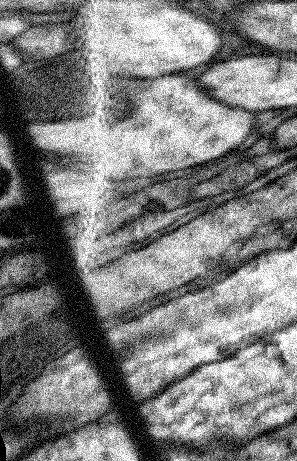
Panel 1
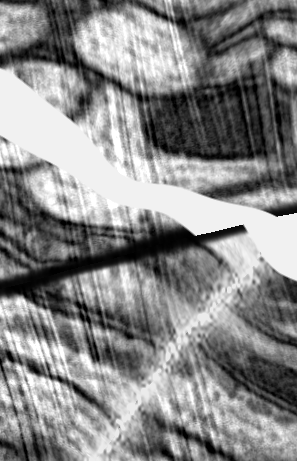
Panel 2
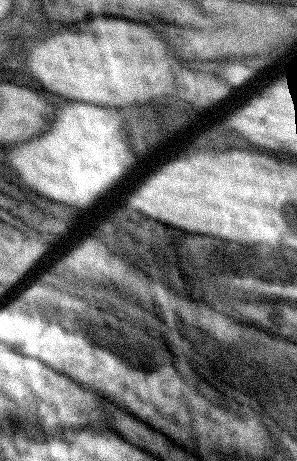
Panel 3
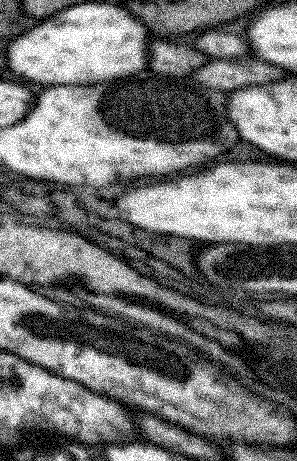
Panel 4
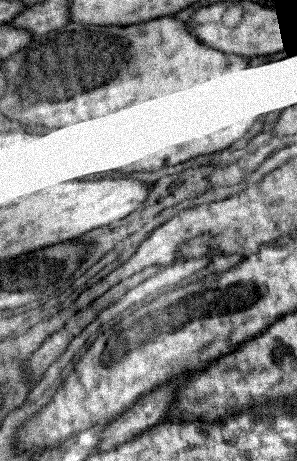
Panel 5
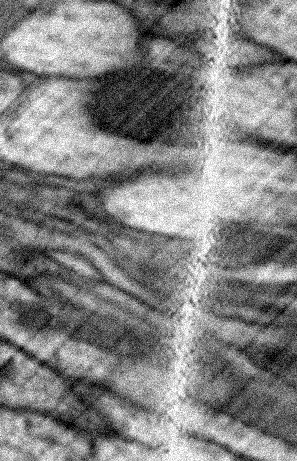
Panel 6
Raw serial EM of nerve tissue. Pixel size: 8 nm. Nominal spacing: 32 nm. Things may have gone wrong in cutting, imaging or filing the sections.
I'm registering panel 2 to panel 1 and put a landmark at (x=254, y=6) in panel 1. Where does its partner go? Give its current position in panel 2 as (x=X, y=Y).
(x=42, y=6)

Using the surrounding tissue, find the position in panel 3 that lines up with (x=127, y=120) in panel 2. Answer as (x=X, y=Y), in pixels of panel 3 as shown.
(x=104, y=134)

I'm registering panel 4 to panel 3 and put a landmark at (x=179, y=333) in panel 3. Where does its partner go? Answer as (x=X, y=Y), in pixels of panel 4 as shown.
(x=210, y=338)

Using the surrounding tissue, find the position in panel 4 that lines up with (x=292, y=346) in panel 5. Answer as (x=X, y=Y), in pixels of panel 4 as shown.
(x=0, y=377)

